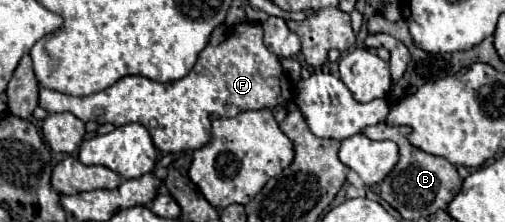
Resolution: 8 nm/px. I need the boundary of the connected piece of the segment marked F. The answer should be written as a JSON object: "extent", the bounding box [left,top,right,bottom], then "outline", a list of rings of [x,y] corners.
{"extent":[39,23,293,153],"outline":[[[239,23],[239,27],[241,27],[241,33],[233,31],[233,35],[229,35],[229,39],[225,39],[221,45],[207,45],[201,51],[193,71],[179,81],[157,83],[157,81],[151,81],[145,77],[123,77],[117,83],[113,83],[111,87],[107,87],[105,91],[93,93],[87,97],[73,97],[73,95],[65,95],[65,93],[41,87],[39,89],[39,105],[47,113],[69,111],[77,119],[81,119],[83,123],[95,121],[99,125],[111,123],[115,127],[127,125],[127,123],[141,123],[143,127],[149,129],[155,147],[165,153],[199,149],[211,139],[211,121],[213,119],[235,117],[237,113],[243,113],[247,109],[263,109],[263,107],[275,109],[275,107],[281,107],[281,103],[285,103],[287,99],[293,99],[291,83],[289,83],[289,95],[287,95],[287,77],[285,77],[285,71],[279,63],[279,57],[263,45],[261,25],[259,23]]]}

